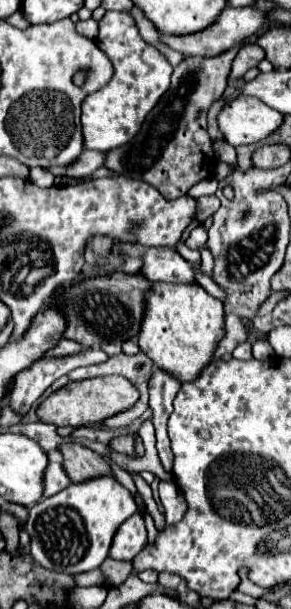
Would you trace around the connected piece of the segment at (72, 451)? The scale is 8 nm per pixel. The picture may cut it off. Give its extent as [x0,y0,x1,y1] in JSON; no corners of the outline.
[60,443,114,483]

